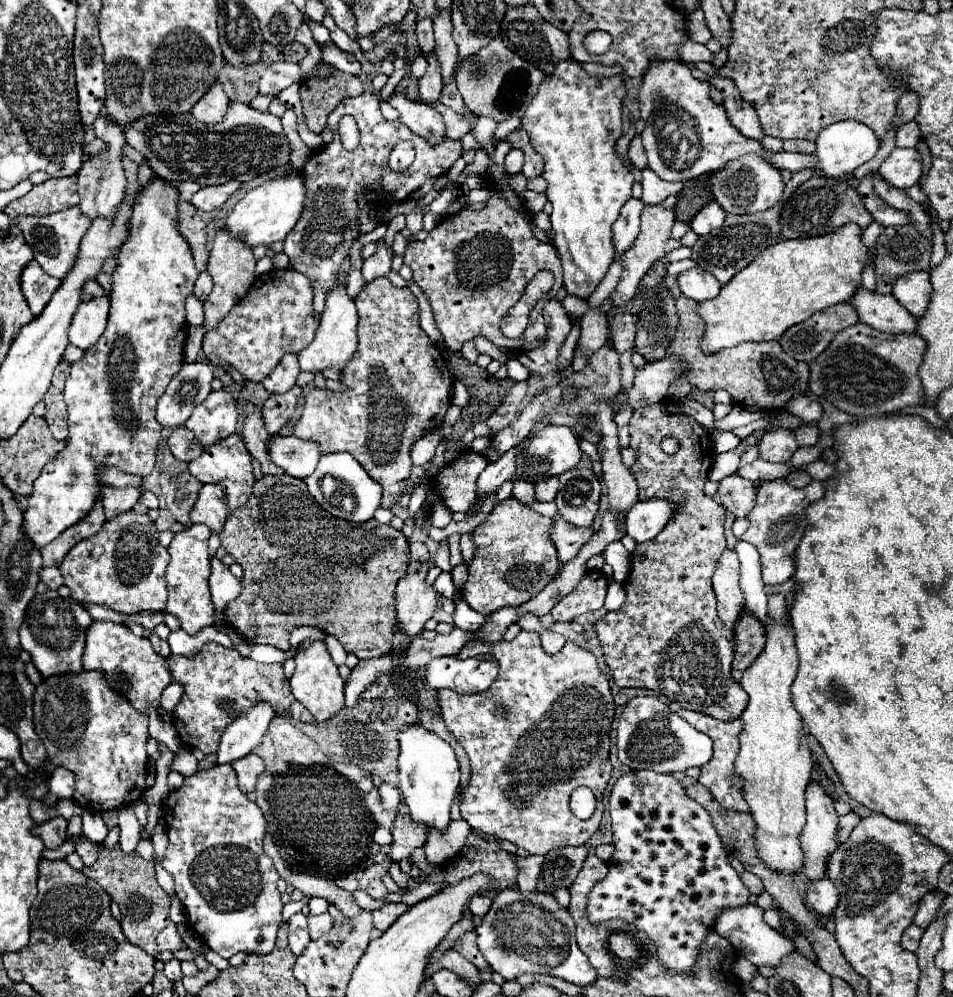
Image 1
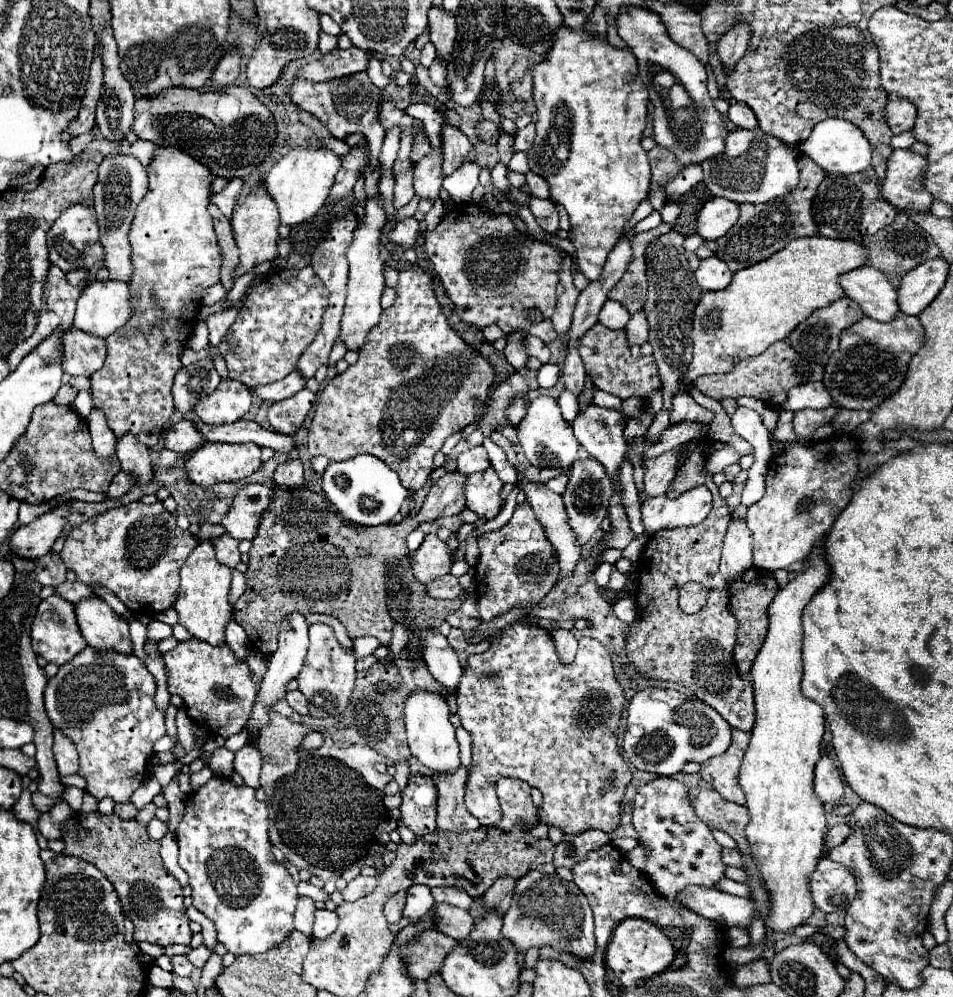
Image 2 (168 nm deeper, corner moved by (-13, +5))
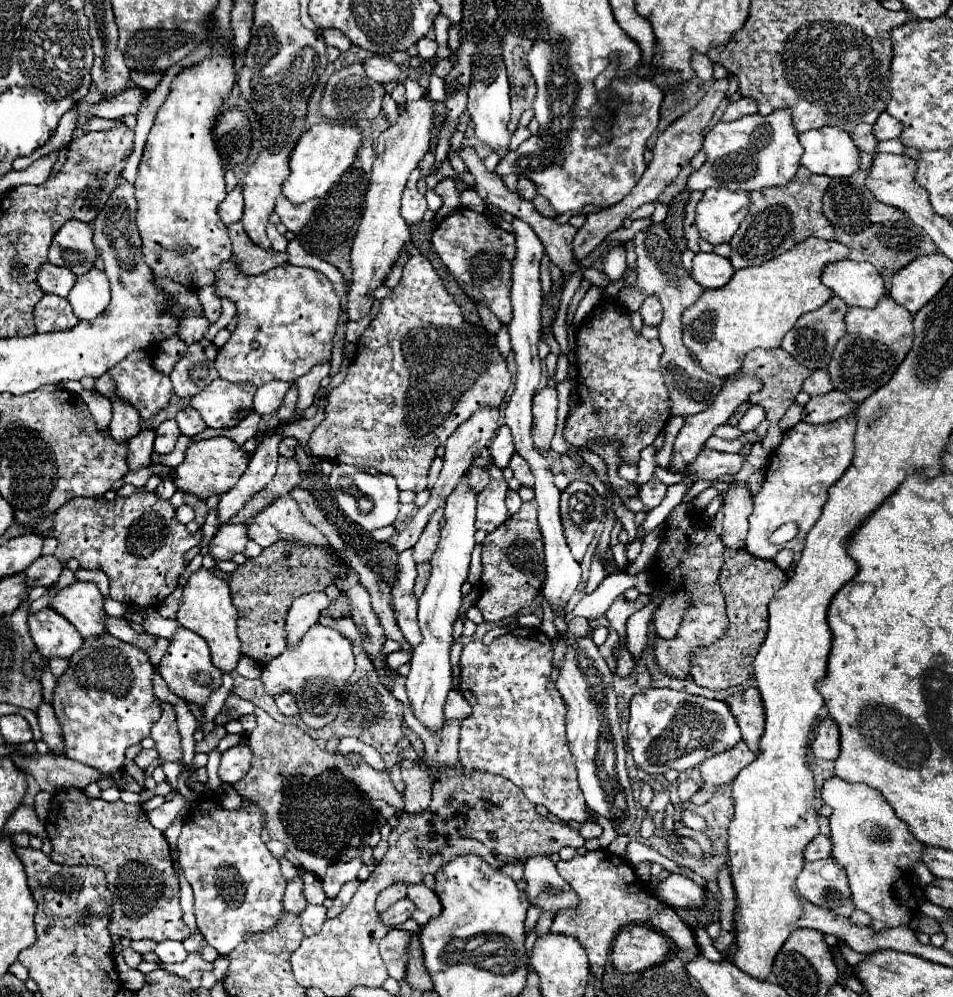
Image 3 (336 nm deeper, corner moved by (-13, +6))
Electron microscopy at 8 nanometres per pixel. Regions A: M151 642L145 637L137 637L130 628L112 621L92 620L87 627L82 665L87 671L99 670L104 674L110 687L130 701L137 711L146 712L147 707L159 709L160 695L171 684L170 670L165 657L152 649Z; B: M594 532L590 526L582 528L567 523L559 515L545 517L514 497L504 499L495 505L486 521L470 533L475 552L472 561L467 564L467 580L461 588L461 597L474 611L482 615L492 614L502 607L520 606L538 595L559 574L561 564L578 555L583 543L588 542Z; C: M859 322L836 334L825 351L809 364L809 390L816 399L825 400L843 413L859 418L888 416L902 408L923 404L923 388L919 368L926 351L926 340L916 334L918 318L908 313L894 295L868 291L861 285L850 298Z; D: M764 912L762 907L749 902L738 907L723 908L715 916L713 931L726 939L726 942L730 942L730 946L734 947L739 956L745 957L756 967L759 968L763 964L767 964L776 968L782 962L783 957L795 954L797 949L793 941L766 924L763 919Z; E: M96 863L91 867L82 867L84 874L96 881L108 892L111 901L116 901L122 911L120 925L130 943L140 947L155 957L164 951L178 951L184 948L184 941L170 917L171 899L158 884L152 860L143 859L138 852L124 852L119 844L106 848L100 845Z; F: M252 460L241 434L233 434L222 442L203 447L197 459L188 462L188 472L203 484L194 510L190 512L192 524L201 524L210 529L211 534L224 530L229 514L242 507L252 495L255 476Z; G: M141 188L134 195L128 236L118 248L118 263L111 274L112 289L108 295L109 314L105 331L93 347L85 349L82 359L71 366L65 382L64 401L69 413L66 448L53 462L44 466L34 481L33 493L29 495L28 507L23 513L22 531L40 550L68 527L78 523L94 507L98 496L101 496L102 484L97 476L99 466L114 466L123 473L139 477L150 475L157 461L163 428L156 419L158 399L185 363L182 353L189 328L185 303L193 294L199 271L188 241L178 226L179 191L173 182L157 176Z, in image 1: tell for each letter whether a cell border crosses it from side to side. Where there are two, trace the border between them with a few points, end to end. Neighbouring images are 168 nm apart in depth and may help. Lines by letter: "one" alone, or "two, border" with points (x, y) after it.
A: one
B: two, border (552, 518), (549, 539), (553, 544), (557, 561), (560, 564)
C: two, border (859, 322), (889, 333), (915, 333)
D: one
E: one
F: two, border (203, 484), (214, 483), (223, 488), (227, 498), (229, 513)
G: one

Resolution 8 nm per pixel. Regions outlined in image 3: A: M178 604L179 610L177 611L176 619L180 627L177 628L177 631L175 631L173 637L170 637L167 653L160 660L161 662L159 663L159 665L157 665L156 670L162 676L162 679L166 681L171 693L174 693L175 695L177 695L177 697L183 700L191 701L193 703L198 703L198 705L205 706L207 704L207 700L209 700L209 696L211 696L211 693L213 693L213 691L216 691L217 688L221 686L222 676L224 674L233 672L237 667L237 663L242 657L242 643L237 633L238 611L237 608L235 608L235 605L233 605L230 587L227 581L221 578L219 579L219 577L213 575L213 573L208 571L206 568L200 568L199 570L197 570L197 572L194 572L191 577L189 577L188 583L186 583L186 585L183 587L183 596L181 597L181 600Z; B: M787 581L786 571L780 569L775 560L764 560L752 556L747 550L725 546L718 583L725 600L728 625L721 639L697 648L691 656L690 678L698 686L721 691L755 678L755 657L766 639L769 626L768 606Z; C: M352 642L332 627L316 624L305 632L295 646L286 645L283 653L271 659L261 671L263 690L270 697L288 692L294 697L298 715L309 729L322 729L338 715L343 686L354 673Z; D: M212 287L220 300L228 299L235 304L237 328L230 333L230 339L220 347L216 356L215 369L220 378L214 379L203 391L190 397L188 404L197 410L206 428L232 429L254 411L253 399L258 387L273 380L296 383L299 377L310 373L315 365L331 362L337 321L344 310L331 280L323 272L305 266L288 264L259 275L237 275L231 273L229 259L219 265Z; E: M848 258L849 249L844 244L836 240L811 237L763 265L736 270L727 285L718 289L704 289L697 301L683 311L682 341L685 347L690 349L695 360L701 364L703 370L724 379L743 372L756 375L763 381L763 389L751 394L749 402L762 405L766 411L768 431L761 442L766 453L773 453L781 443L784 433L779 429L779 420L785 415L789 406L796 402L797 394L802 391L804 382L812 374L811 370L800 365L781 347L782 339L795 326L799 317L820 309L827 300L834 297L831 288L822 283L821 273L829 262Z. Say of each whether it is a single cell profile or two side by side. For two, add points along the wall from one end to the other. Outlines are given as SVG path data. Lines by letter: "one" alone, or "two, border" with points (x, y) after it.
A: two, border (180, 626), (182, 625), (193, 630), (206, 642), (211, 657), (210, 660), (224, 673)
B: one
C: one
D: two, border (219, 378), (231, 382), (249, 381), (257, 388)
E: two, border (780, 346), (774, 348), (758, 347), (751, 350), (743, 358), (740, 371)

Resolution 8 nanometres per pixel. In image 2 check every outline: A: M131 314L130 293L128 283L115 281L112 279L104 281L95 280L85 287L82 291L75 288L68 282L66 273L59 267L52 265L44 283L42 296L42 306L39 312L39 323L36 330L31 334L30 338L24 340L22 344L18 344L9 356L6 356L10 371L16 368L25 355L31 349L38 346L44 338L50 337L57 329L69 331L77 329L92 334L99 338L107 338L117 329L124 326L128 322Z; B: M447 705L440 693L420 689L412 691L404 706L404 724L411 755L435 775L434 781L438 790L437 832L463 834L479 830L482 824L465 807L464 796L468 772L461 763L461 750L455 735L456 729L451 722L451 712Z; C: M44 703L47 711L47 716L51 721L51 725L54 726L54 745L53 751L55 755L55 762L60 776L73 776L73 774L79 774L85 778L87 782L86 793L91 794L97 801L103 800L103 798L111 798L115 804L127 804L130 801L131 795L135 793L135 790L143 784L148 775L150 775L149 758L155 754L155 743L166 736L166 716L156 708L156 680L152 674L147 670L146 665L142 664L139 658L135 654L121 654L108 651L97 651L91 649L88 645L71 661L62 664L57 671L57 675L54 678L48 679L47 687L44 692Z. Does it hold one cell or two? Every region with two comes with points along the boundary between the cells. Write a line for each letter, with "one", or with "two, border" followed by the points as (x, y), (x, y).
A: two, border (82, 291), (76, 299), (72, 328)
B: two, border (462, 767), (459, 767), (452, 773), (439, 773), (435, 776)
C: two, border (54, 729), (58, 729), (73, 744), (79, 757), (78, 772)

